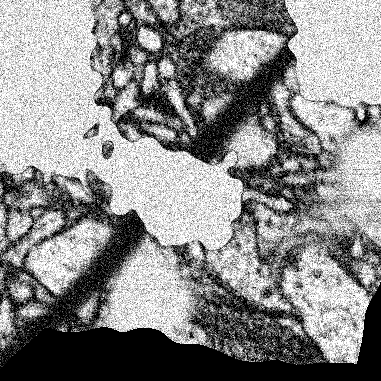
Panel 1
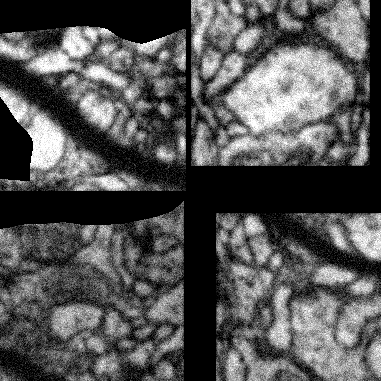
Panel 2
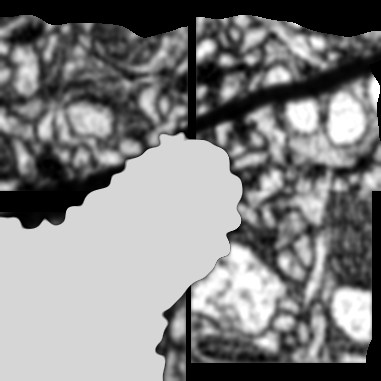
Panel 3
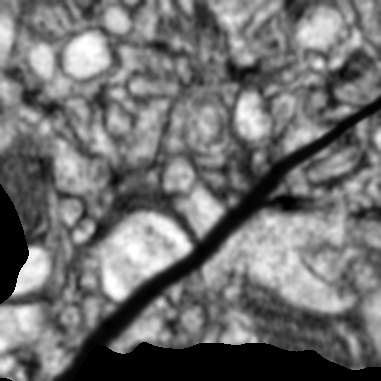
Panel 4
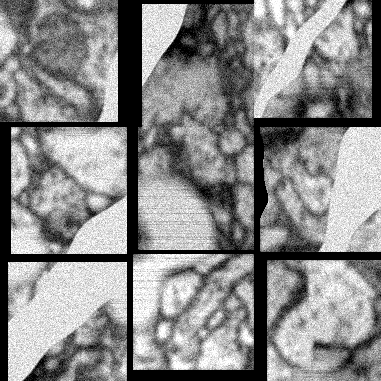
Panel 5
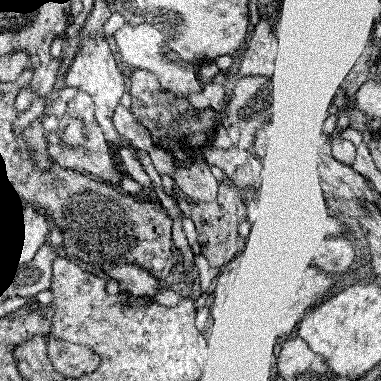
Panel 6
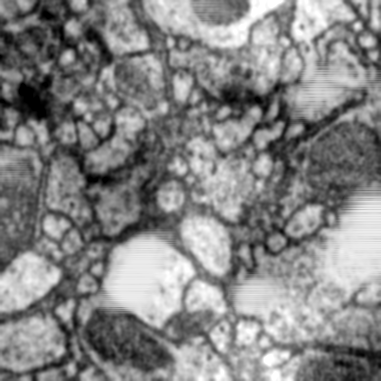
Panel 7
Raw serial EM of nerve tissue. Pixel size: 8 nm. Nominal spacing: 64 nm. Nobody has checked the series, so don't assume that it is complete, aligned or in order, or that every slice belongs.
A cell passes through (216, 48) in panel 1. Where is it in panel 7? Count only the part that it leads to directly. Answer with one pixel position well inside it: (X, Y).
(317, 4)

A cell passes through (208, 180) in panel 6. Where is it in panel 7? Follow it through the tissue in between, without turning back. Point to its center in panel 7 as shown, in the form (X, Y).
(234, 132)

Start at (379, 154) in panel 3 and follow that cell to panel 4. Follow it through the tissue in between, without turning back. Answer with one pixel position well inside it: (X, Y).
(9, 91)

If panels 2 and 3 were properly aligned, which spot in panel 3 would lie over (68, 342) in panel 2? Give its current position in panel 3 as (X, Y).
(106, 150)

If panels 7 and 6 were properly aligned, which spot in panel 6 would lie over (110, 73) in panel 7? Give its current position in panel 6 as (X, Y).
(340, 98)

